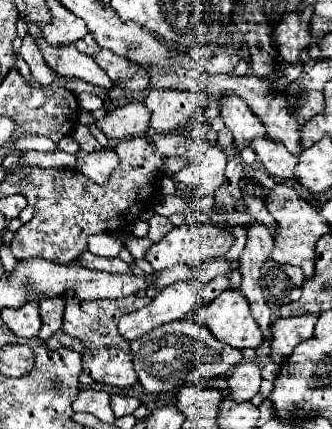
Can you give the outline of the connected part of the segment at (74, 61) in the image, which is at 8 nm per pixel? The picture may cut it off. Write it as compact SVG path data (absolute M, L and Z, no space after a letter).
M40 39L38 43L44 61L48 63L50 69L54 69L60 77L78 77L94 87L104 89L106 97L104 97L104 109L110 111L116 107L116 103L108 97L110 89L114 87L114 81L94 63L92 57L82 55L76 45L70 47L50 47L48 43L44 43L44 39Z

